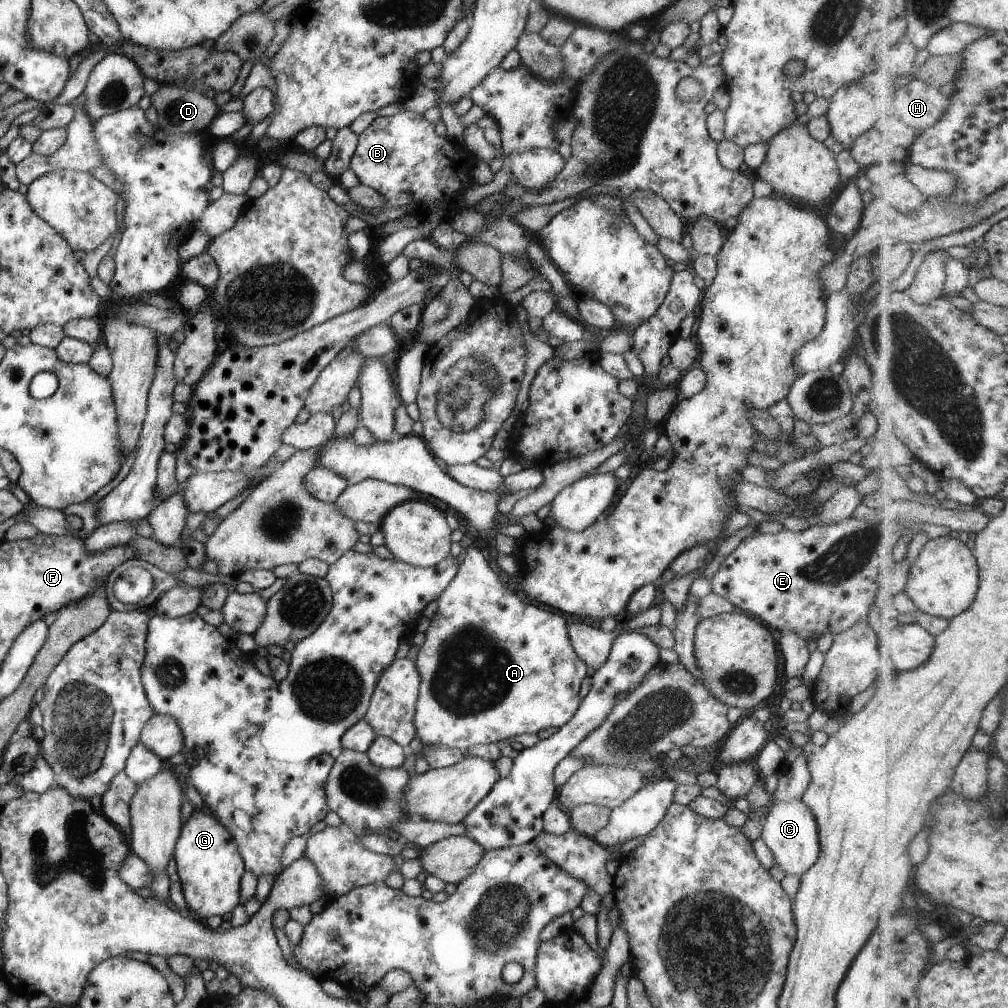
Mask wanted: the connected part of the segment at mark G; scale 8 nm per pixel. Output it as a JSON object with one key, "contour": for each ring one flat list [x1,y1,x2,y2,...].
{"contour":[[204,809,192,811,189,819,180,826,172,857,190,914,203,922,209,916,227,918,238,904,239,879,245,871,243,859,227,829]]}

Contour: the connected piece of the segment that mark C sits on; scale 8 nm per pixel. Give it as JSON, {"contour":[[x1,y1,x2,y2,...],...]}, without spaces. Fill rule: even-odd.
{"contour":[[799,799,774,800,762,823,761,840,769,848,774,864,787,874,801,876,815,862,819,852,818,828,811,809]]}

